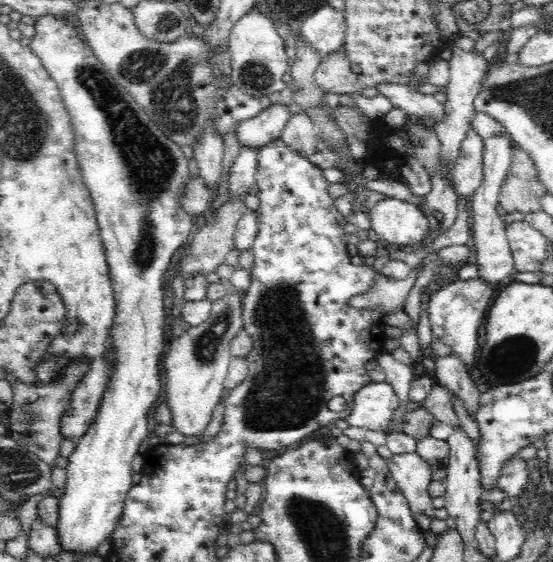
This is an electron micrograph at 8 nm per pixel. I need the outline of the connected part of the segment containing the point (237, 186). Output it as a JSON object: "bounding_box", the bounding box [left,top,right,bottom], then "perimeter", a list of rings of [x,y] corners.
{"bounding_box":[227,144,260,200],"perimeter":[[[242,144],[239,151],[240,153],[230,168],[230,176],[228,176],[227,200],[245,195],[256,182],[256,172],[260,164],[259,150]]]}

